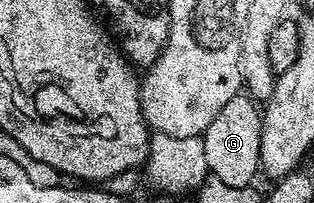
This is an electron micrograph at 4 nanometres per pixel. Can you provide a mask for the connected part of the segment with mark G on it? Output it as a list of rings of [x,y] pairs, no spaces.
[[[247,93],[230,97],[226,105],[210,121],[202,136],[205,143],[206,165],[210,175],[218,177],[223,184],[246,187],[257,174],[261,174],[260,146],[262,145],[262,129],[264,120],[257,100]]]

